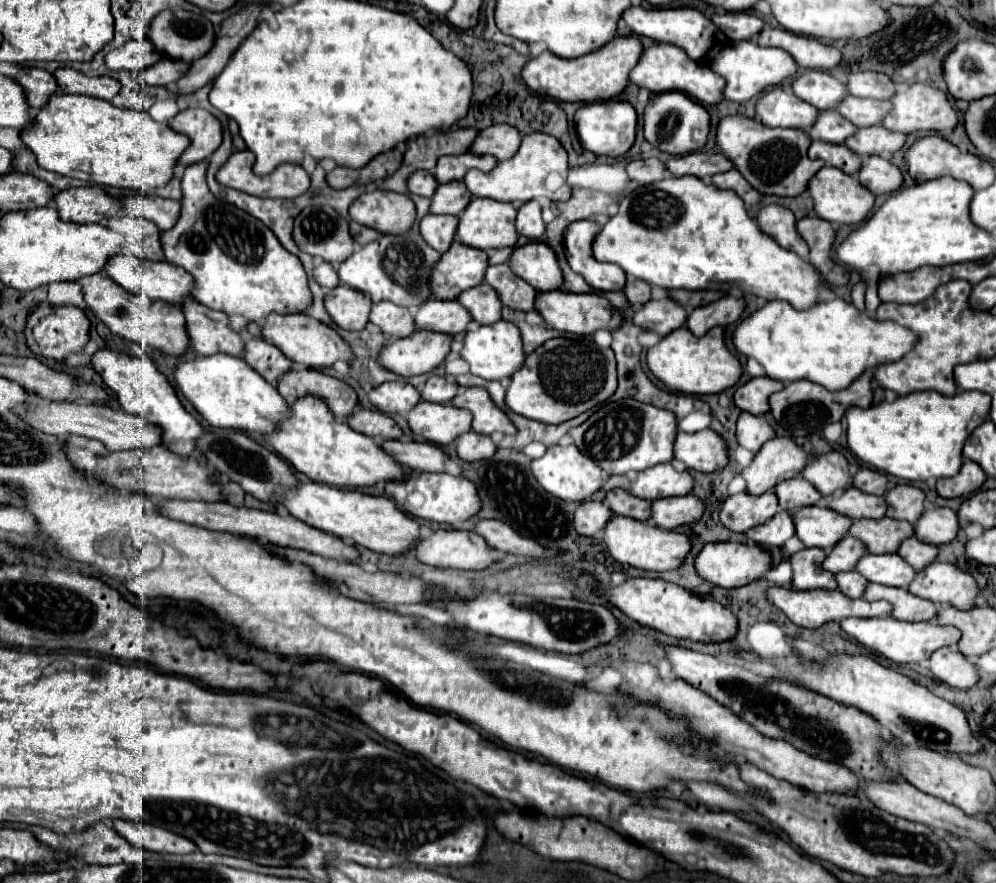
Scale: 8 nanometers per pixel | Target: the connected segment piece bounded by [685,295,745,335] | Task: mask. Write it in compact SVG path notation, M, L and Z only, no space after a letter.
M733 295L721 297L715 303L709 303L705 307L697 307L689 313L685 327L693 333L693 335L705 335L711 327L725 327L729 323L735 323L739 319L739 315L745 309L745 301Z

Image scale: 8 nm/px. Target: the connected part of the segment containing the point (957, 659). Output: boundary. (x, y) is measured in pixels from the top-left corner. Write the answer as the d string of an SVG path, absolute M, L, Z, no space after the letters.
M937 649L929 657L929 671L933 677L955 689L969 689L977 683L979 675L975 667L957 649Z

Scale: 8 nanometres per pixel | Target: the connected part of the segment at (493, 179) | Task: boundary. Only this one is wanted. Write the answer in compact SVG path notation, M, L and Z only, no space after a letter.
M537 131L523 135L521 147L511 159L499 161L495 169L491 169L489 173L469 169L463 181L469 193L475 197L487 197L487 199L497 199L497 201L507 201L507 203L517 203L517 205L523 205L525 201L531 201L537 197L547 197L553 203L567 201L571 197L571 187L567 183L565 149L555 137L547 133L537 133Z

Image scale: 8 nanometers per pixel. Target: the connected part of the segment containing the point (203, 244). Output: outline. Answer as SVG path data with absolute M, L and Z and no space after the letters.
M201 161L185 167L181 179L181 215L173 229L161 233L165 259L191 273L195 281L191 289L193 299L211 309L227 315L243 315L255 323L263 323L271 311L281 315L301 313L311 303L301 261L259 219L217 199L209 191L205 183L207 163Z

